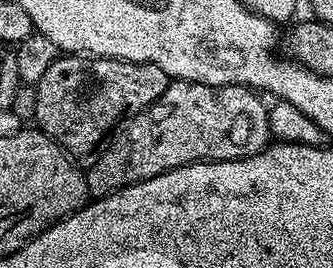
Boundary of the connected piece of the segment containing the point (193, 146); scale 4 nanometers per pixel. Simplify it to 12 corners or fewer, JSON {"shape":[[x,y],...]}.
{"shape":[[169,80],[87,166],[93,198],[270,144],[247,85]]}

